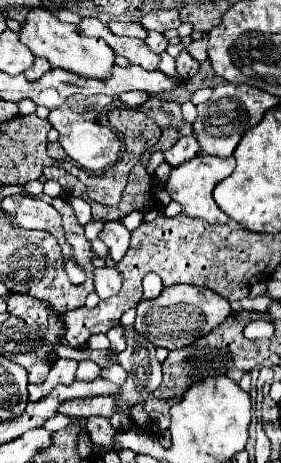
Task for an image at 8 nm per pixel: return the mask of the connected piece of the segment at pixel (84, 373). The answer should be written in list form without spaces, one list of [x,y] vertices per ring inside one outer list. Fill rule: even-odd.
[[[82,360],[82,362],[78,364],[76,380],[82,380],[82,382],[92,382],[92,380],[100,378],[100,372],[102,372],[102,368],[100,368],[96,362],[92,362],[92,360]]]

